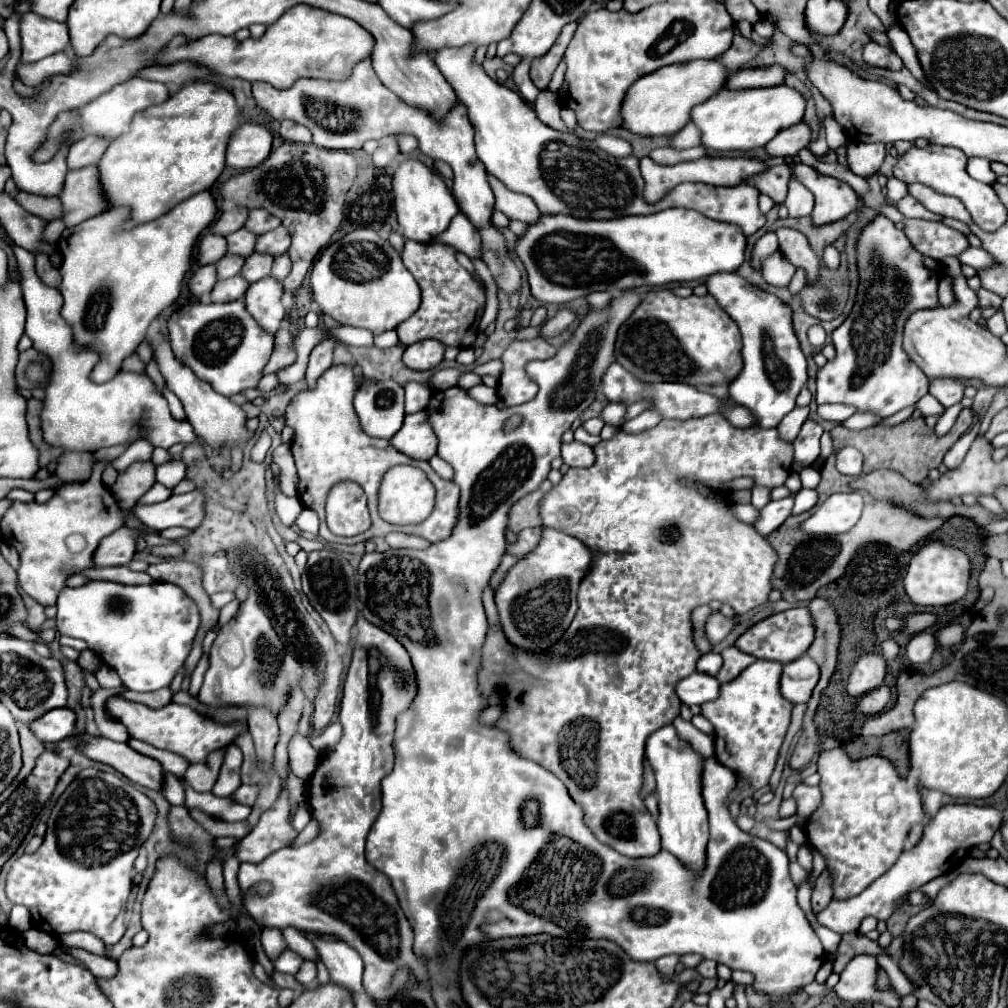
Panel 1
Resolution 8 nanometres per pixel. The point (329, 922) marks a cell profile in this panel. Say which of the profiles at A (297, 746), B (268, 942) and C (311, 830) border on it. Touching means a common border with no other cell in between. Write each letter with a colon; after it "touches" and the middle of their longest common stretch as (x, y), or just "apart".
A: touches (316, 768)
B: touches (272, 926)
C: touches (313, 838)

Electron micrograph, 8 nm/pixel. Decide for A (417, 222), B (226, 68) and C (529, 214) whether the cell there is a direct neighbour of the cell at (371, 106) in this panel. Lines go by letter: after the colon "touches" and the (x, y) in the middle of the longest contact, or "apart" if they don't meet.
A: touches (455, 199)
B: touches (311, 78)
C: touches (491, 189)

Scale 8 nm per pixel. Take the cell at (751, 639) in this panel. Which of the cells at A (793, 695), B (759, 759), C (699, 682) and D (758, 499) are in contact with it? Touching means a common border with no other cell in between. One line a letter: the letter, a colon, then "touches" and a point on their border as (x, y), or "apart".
A: touches (795, 658)
B: touches (771, 660)
C: apart
D: apart

